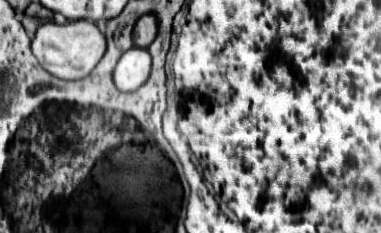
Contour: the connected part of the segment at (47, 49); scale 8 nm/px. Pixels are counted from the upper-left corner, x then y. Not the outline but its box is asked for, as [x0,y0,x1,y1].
[31,21,107,79]

